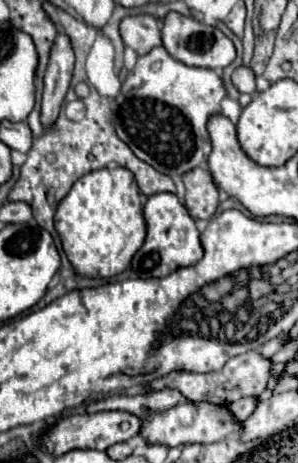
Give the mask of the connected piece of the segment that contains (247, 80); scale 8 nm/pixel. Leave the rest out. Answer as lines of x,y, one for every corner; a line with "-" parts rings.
239,66
239,68
233,72
231,82
233,82
233,86
235,86
239,92
255,94
255,74
253,74
251,68

